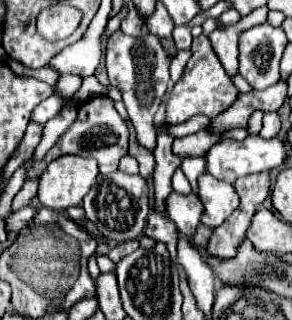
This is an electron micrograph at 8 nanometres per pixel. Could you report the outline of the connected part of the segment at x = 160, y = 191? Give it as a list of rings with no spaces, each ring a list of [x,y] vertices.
[[[164,120],[158,130],[158,146],[154,148],[154,158],[156,158],[156,168],[154,168],[154,204],[160,212],[164,212],[164,200],[172,192],[170,178],[174,170],[180,166],[180,156],[172,152],[172,136],[168,134],[170,124]]]

